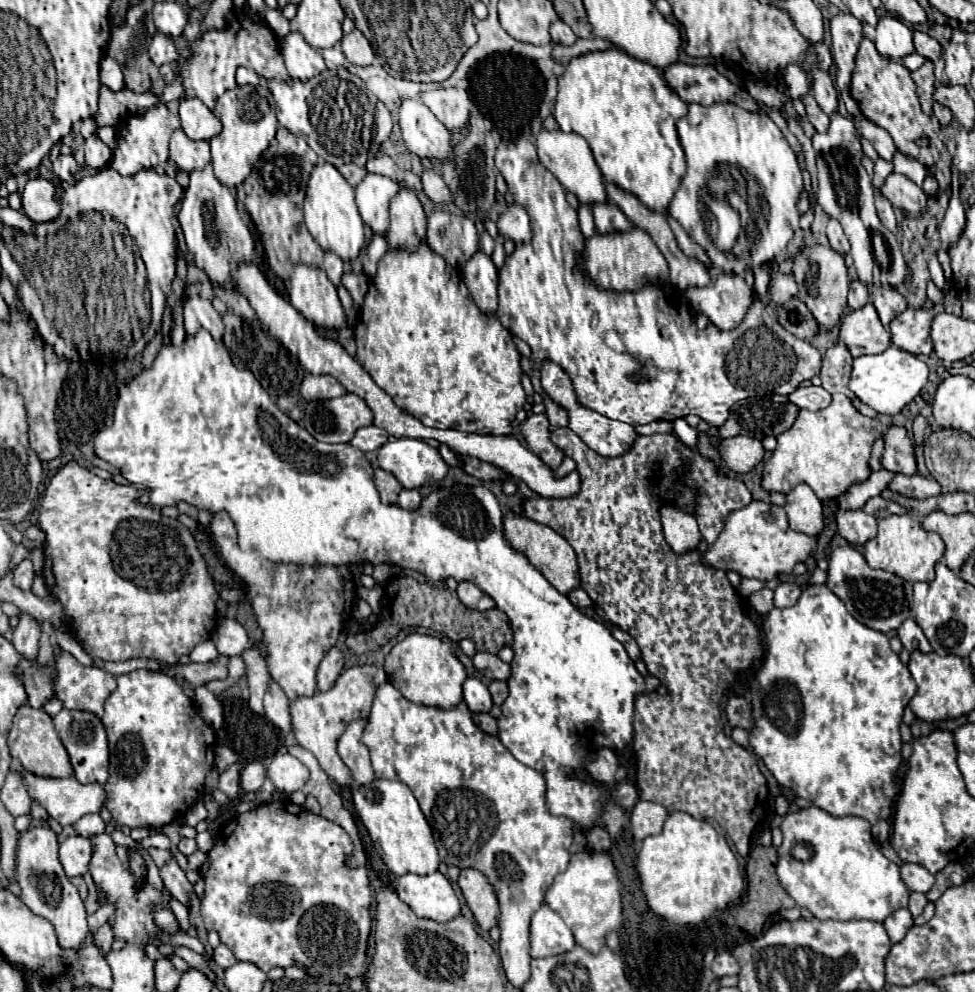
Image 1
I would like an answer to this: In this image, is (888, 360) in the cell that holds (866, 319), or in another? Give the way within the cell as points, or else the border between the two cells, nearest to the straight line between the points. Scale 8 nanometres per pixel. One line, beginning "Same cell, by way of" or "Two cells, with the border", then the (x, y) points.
Two cells, with the border (854, 358), (861, 357), (861, 355), (878, 355), (883, 353), (883, 351), (889, 349), (890, 346), (892, 346)

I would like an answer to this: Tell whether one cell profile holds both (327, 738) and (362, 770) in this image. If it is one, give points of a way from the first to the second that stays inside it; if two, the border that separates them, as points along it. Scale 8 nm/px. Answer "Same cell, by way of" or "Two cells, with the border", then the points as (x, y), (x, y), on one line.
Two cells, with the border (351, 788), (352, 779), (349, 768), (339, 757), (337, 747), (347, 725), (350, 725), (357, 719), (364, 718)

